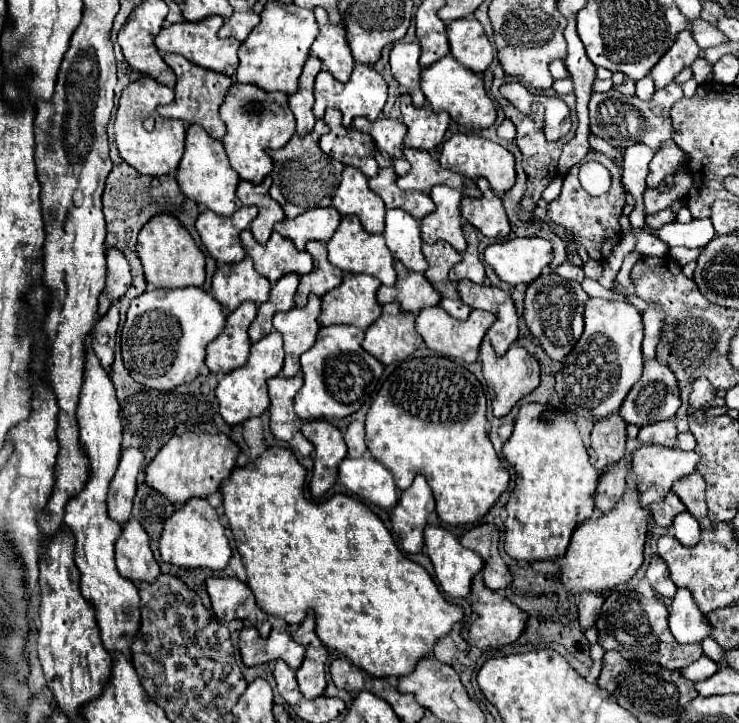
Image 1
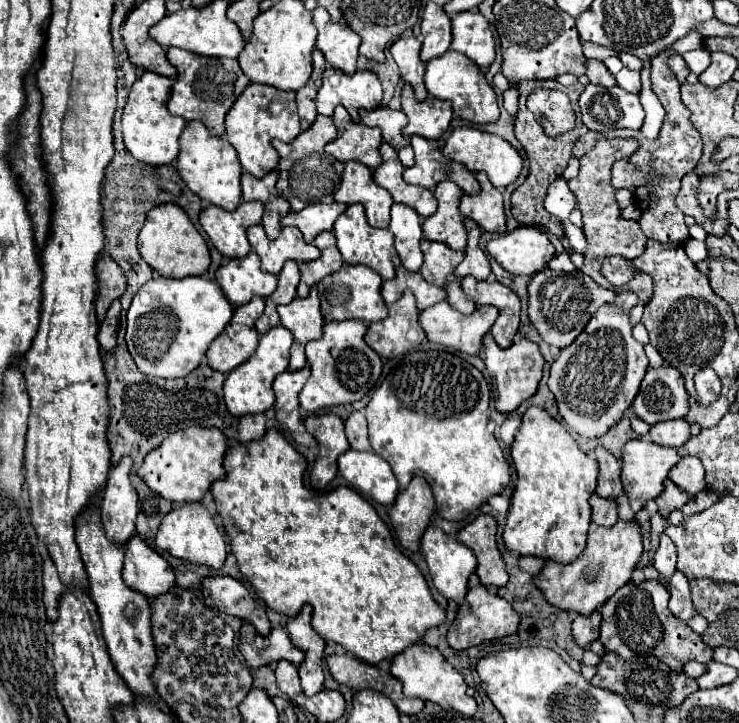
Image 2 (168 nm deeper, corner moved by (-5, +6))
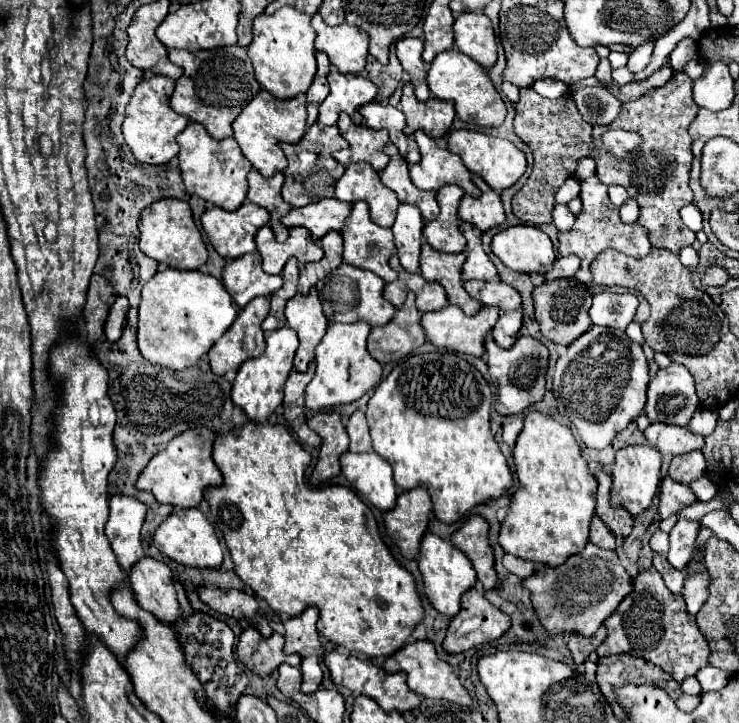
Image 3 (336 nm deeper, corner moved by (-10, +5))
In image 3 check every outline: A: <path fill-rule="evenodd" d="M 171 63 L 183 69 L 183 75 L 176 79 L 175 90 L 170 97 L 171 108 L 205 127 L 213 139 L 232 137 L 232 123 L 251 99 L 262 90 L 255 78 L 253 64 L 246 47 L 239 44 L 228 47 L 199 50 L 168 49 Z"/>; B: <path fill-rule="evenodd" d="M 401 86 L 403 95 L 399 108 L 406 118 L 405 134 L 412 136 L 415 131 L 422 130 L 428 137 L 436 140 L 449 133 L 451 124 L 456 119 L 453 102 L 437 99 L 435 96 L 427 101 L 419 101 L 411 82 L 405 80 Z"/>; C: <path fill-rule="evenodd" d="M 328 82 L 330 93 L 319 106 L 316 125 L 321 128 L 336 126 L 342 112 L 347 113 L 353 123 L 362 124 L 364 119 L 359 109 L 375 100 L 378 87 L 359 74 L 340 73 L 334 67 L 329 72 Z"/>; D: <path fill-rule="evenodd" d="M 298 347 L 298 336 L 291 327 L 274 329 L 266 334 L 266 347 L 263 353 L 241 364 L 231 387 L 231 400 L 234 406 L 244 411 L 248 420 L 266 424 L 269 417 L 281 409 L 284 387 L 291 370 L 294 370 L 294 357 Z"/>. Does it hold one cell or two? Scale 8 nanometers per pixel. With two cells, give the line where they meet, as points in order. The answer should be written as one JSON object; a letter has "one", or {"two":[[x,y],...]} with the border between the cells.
{"A":"one","B":"one","C":"one","D":"one"}

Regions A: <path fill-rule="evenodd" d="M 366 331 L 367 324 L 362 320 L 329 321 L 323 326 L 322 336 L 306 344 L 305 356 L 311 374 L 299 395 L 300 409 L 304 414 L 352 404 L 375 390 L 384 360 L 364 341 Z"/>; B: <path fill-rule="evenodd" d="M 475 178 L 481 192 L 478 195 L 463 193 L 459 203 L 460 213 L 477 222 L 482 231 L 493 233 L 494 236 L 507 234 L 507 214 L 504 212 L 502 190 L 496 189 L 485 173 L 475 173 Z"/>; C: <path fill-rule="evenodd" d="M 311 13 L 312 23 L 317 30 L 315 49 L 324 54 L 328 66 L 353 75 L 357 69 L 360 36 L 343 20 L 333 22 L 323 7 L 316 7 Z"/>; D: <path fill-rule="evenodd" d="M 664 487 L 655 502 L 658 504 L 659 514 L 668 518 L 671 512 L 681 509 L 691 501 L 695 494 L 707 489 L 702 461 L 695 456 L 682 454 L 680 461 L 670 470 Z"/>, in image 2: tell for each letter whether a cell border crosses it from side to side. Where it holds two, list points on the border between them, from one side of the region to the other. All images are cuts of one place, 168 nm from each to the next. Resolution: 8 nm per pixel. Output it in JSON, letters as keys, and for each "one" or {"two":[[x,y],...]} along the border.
{"A":"one","B":"one","C":"one","D":{"two":[[668,479],[680,488],[692,496]]}}

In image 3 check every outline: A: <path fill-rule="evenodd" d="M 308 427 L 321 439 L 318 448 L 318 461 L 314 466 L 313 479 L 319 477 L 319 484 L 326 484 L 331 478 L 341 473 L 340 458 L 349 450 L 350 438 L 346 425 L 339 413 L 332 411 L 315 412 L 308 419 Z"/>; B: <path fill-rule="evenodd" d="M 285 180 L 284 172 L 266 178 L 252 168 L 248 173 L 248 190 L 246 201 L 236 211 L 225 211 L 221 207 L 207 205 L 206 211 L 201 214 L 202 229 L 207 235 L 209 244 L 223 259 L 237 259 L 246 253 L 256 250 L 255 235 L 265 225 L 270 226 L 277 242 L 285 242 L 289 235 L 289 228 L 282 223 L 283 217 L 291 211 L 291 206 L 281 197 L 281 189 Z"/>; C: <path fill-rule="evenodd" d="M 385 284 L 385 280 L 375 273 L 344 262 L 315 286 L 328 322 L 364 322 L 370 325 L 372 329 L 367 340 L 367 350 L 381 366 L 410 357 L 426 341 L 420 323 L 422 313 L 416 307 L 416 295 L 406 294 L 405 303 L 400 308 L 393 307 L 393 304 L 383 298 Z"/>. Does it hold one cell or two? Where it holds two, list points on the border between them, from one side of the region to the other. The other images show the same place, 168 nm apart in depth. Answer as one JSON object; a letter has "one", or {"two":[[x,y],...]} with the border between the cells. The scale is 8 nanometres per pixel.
{"A":"one","B":{"two":[[246,200],[262,206],[267,211],[269,216],[268,224]]},"C":{"two":[[396,308],[394,315],[385,324],[371,327]]}}

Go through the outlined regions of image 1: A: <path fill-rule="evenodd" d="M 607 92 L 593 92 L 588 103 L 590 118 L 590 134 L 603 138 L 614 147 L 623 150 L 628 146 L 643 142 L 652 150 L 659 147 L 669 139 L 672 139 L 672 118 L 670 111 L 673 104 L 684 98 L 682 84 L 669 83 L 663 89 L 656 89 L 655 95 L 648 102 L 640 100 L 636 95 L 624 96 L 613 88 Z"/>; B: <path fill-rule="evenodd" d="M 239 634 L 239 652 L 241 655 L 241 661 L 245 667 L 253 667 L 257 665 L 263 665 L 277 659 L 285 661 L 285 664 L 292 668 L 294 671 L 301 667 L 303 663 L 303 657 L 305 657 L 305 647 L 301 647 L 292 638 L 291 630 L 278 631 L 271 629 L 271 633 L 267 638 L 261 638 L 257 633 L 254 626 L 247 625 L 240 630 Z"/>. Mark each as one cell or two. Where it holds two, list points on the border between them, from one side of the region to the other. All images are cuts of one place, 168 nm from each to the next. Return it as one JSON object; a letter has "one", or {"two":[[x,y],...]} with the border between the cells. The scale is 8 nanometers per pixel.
{"A":"one","B":"one"}

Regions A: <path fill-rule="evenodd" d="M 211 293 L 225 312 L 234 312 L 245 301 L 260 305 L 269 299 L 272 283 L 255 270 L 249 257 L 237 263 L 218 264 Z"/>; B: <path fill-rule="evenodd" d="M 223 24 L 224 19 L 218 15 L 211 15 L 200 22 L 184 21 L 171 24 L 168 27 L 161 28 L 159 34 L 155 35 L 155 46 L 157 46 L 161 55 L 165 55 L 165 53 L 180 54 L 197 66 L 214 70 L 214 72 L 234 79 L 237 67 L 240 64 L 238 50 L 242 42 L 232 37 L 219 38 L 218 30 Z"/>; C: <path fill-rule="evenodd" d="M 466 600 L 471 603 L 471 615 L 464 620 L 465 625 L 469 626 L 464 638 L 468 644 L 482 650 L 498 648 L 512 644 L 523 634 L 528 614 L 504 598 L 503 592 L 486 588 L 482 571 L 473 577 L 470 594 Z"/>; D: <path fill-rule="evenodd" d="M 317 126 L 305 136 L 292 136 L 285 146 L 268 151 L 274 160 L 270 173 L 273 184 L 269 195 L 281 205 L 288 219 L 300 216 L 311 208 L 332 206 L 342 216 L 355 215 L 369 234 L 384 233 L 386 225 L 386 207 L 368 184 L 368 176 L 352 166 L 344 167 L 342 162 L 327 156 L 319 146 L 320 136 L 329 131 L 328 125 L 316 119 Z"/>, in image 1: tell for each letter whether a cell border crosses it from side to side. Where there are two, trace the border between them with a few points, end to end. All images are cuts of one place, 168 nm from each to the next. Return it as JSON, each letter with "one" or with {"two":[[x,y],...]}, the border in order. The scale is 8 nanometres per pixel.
{"A":"one","B":"one","C":"one","D":{"two":[[344,167],[341,172],[340,181],[331,198],[332,204]]}}

